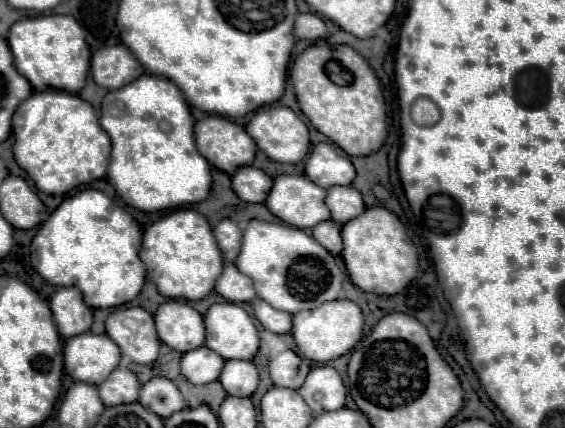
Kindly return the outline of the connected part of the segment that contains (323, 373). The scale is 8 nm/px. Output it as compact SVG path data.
M316 366L308 374L308 380L298 390L304 396L304 402L316 412L338 410L344 406L346 400L346 386L332 366Z

